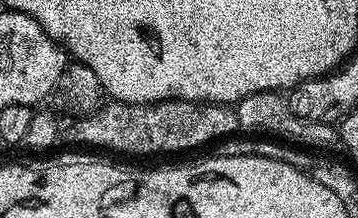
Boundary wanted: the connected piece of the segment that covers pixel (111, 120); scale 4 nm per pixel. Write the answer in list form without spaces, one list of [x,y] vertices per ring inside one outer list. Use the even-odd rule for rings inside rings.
[[[175,98],[171,102],[119,102],[109,100],[100,108],[76,119],[69,131],[64,131],[63,138],[69,142],[82,142],[85,146],[98,146],[101,150],[114,150],[117,154],[138,154],[145,158],[148,154],[181,154],[184,150],[197,150],[208,142],[224,140],[238,133],[237,112],[232,105],[216,102],[188,102]]]

